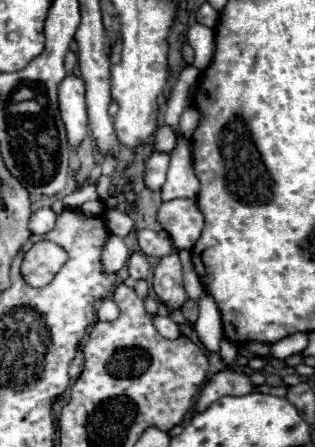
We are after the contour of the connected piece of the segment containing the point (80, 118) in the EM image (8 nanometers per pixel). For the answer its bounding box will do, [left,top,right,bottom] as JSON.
[58,74,88,146]

